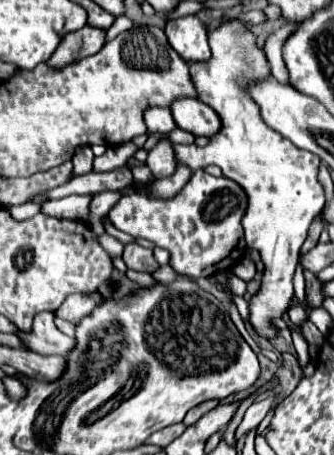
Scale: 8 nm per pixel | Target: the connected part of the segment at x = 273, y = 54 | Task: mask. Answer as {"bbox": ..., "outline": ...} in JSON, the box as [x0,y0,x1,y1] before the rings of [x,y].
{"bbox":[264,24,294,68],"outline":[[[290,24],[290,26],[284,26],[284,28],[280,28],[280,30],[276,30],[268,40],[266,40],[266,44],[264,44],[264,50],[266,50],[266,56],[268,56],[268,62],[272,64],[272,68],[274,68],[274,64],[282,64],[282,42],[284,42],[284,38],[290,34],[290,32],[294,32],[294,24]]]}

